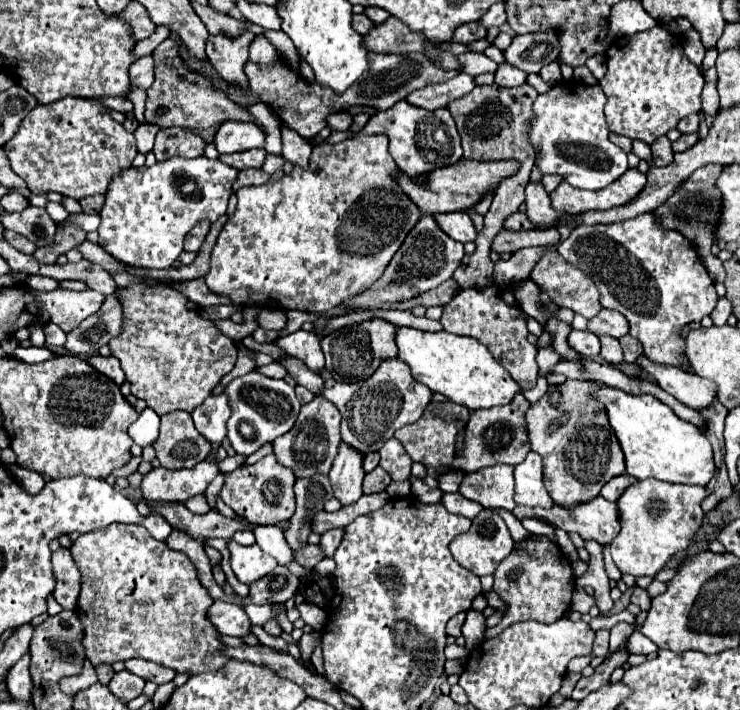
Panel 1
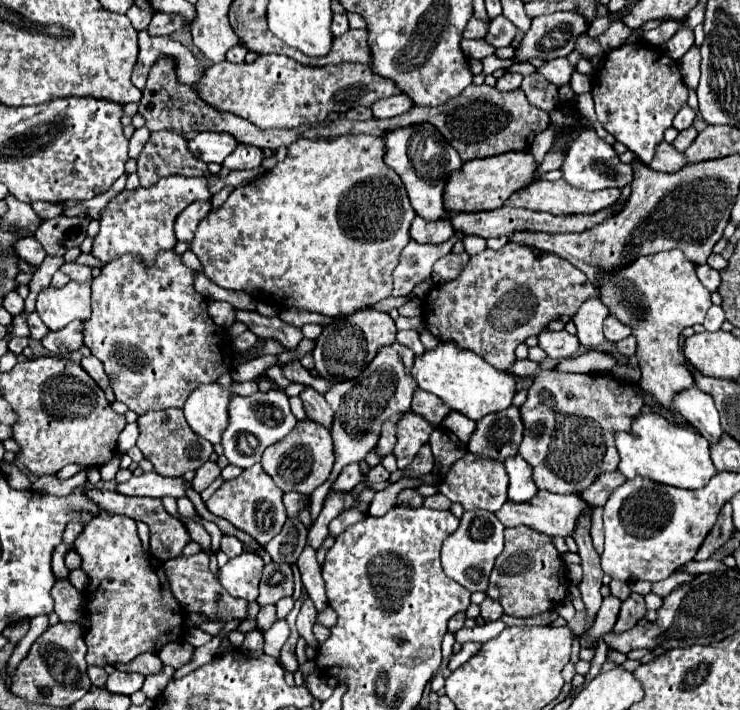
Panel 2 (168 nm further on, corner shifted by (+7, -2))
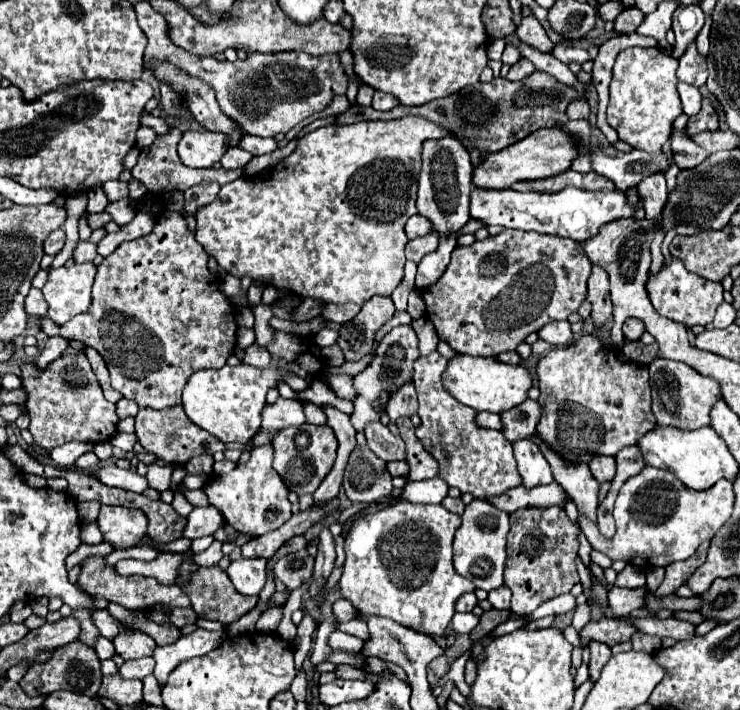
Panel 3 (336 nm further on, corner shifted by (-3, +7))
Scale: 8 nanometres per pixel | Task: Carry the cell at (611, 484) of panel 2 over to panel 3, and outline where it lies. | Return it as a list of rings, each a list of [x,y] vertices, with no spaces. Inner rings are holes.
[[[595,457],[595,459],[591,459],[589,469],[599,483],[611,481],[615,477],[615,459],[613,457]]]

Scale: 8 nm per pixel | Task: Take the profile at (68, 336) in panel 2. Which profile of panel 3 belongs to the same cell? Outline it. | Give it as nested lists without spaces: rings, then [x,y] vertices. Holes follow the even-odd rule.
[[[51,337],[49,341],[47,341],[47,345],[43,347],[43,351],[39,353],[39,357],[33,361],[33,365],[39,369],[39,371],[43,371],[53,359],[57,359],[57,357],[61,357],[61,353],[67,349],[67,341],[65,339],[61,339],[61,337]]]

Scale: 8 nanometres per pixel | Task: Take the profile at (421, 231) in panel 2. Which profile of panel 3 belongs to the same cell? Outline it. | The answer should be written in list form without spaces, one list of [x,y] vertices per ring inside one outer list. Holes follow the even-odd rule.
[[[411,215],[409,221],[405,223],[405,235],[407,239],[415,239],[415,237],[423,237],[431,231],[431,225],[427,223],[427,219],[423,219],[421,215]]]

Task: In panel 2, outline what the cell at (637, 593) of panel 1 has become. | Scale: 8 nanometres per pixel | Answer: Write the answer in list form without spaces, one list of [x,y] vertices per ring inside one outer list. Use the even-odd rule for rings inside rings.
[[[613,580],[613,582],[609,584],[609,588],[611,588],[611,594],[617,596],[619,600],[627,600],[629,594],[631,594],[629,584],[625,584],[625,582],[617,582],[617,580]]]

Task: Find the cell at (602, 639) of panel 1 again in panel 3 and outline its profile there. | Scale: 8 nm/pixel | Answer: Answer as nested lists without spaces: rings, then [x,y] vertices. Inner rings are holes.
[[[613,587],[613,591],[609,593],[609,607],[613,609],[615,615],[627,617],[633,609],[639,609],[645,605],[647,593],[649,593],[647,587],[639,587],[639,589]]]

